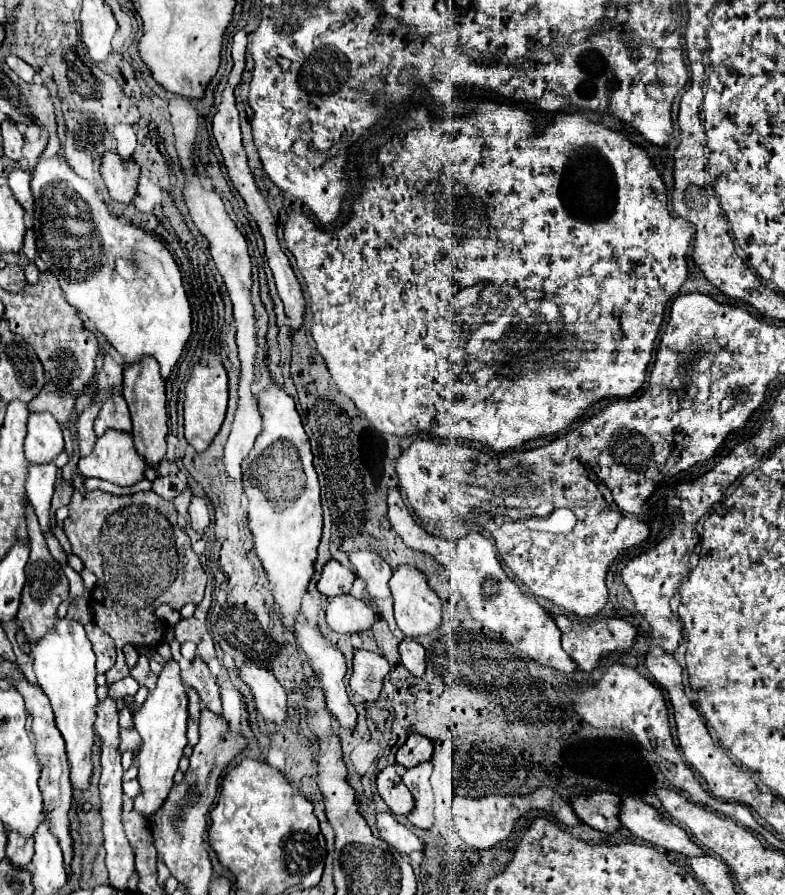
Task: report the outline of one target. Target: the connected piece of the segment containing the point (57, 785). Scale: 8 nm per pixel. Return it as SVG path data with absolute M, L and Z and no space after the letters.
M22 675L16 677L16 689L22 693L26 701L26 709L32 715L32 731L36 733L36 753L42 763L42 773L40 773L40 791L44 795L44 803L50 807L50 829L58 837L62 853L64 853L64 865L66 871L70 871L70 859L72 859L72 837L70 837L70 827L68 827L68 809L72 801L72 783L70 783L70 771L68 771L68 759L66 759L66 749L64 749L64 739L60 731L56 729L54 723L54 713L48 697L42 693L42 689L34 687L32 683L24 681Z

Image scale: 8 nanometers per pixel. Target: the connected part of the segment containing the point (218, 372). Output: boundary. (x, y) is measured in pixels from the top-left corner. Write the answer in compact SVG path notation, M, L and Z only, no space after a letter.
M194 365L188 381L186 381L186 397L184 397L184 433L186 441L196 451L206 451L216 433L222 427L228 405L228 377L222 365Z

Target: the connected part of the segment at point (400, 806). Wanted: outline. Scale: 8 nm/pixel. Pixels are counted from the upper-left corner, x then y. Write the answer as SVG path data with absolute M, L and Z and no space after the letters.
M394 765L382 769L376 777L376 789L380 793L380 797L384 799L384 803L390 807L392 813L396 815L408 815L414 807L414 799L412 793L408 791L408 787L402 783L398 771Z

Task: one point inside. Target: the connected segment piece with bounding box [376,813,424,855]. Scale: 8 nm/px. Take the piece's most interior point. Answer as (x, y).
(397, 835)

